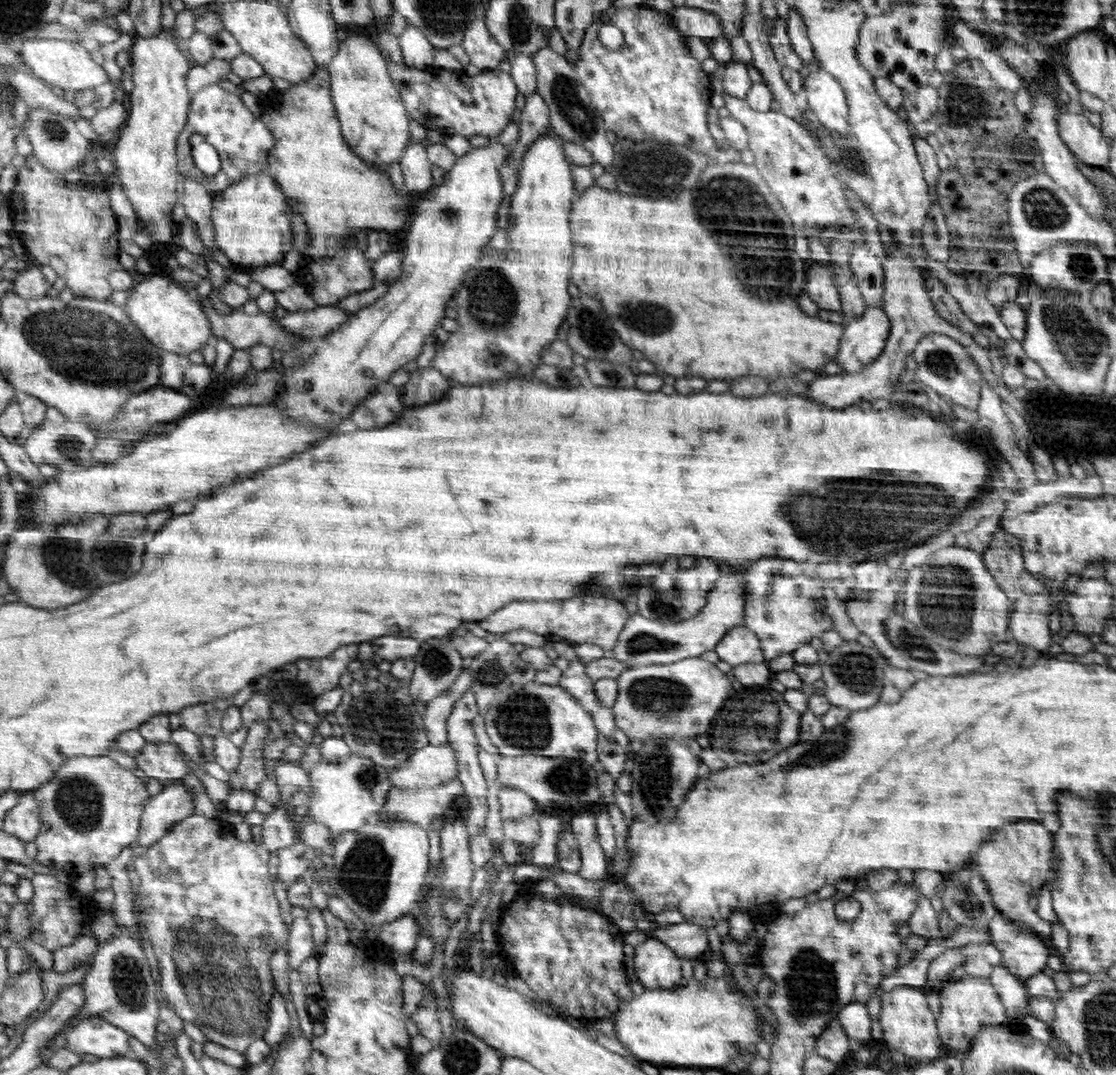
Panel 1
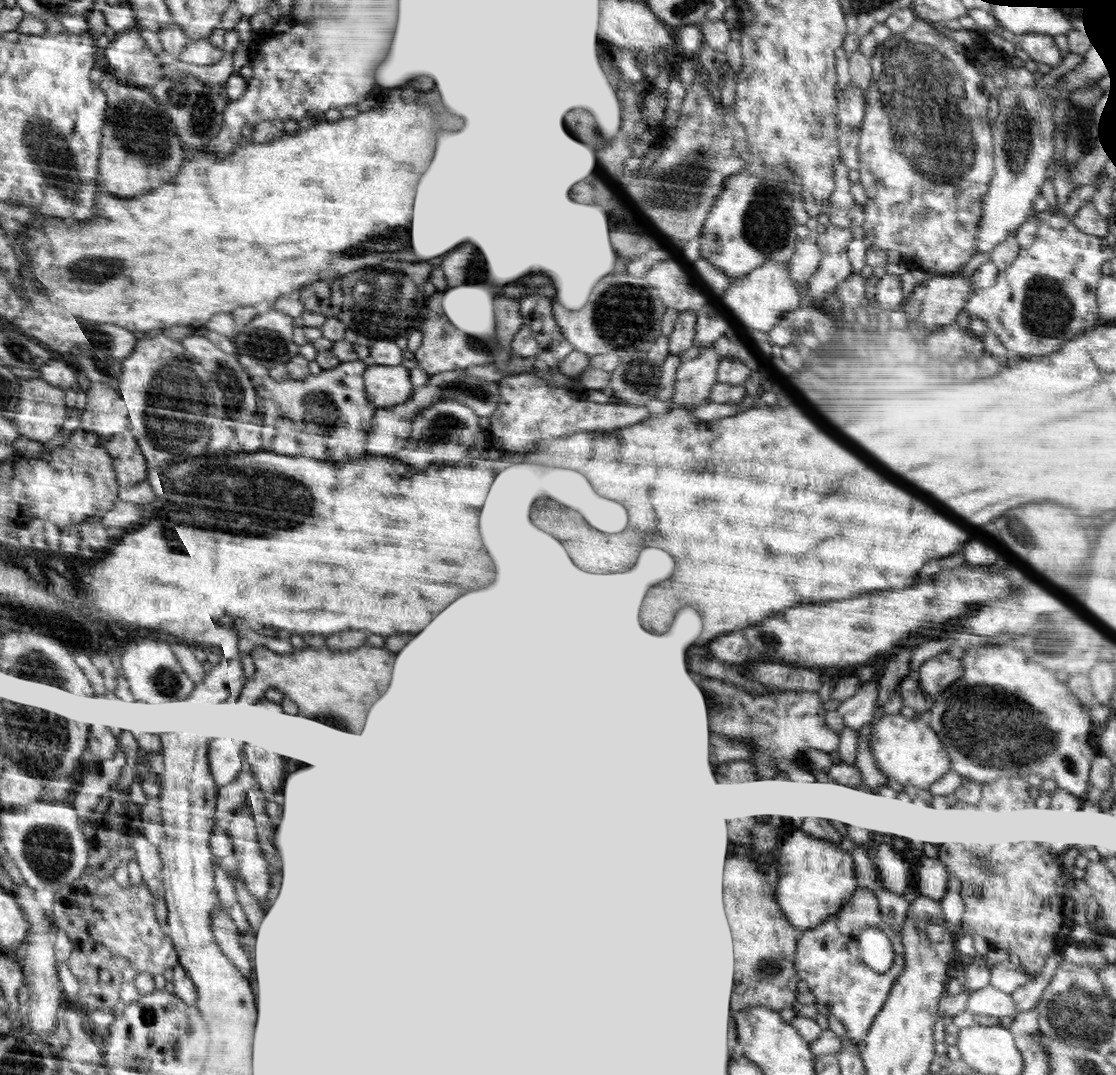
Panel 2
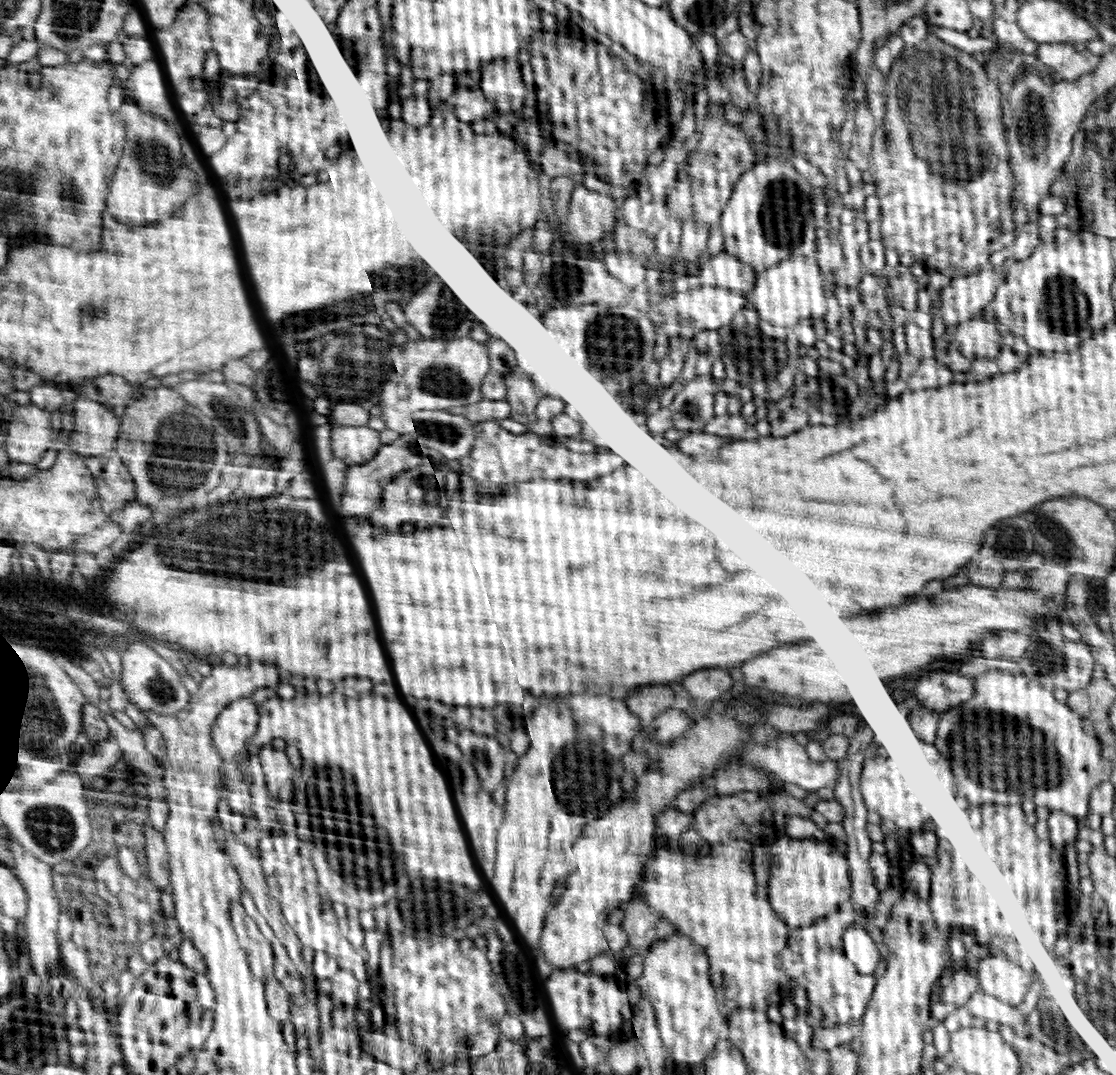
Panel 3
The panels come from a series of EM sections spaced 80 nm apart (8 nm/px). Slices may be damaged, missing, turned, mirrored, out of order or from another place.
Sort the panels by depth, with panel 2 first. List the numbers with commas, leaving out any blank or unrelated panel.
2, 3, 1

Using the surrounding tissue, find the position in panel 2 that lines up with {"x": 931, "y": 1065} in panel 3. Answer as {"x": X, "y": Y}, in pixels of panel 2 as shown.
{"x": 941, "y": 1063}

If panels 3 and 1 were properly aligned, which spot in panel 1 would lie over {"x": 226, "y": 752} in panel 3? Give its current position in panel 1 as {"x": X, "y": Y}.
{"x": 874, "y": 303}

